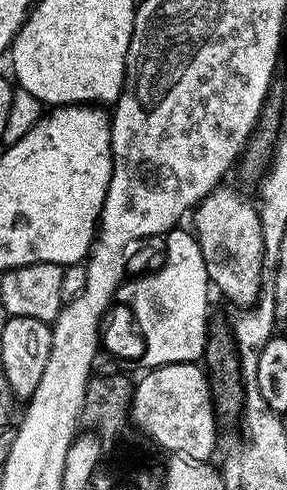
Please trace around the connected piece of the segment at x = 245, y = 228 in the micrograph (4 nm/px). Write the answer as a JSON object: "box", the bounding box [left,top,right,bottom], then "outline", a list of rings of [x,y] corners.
{"box":[191,186,266,309],"outline":[[[221,186],[196,205],[191,220],[211,287],[215,291],[217,288],[230,303],[237,304],[237,309],[252,307],[266,284],[262,226],[257,205],[253,201],[251,204],[238,189]]]}

